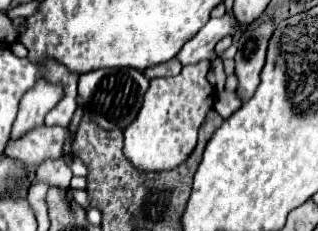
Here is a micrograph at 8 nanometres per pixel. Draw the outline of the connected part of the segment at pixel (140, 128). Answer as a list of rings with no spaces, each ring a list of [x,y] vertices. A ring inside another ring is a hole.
[[[201,60],[199,64],[183,66],[177,76],[151,80],[137,118],[125,128],[123,152],[133,162],[133,166],[149,172],[171,170],[193,152],[197,144],[197,130],[203,124],[207,112],[213,108],[215,100],[215,90],[205,78],[209,68],[211,62]]]

